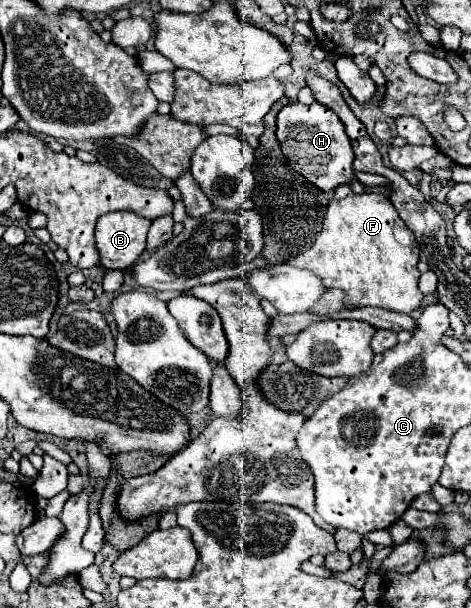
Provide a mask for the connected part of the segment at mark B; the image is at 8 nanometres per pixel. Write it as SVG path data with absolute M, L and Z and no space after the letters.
M116 211L106 213L96 223L96 247L102 255L102 267L104 269L126 269L138 261L138 257L146 249L146 233L150 227L150 219L144 219L130 211Z

